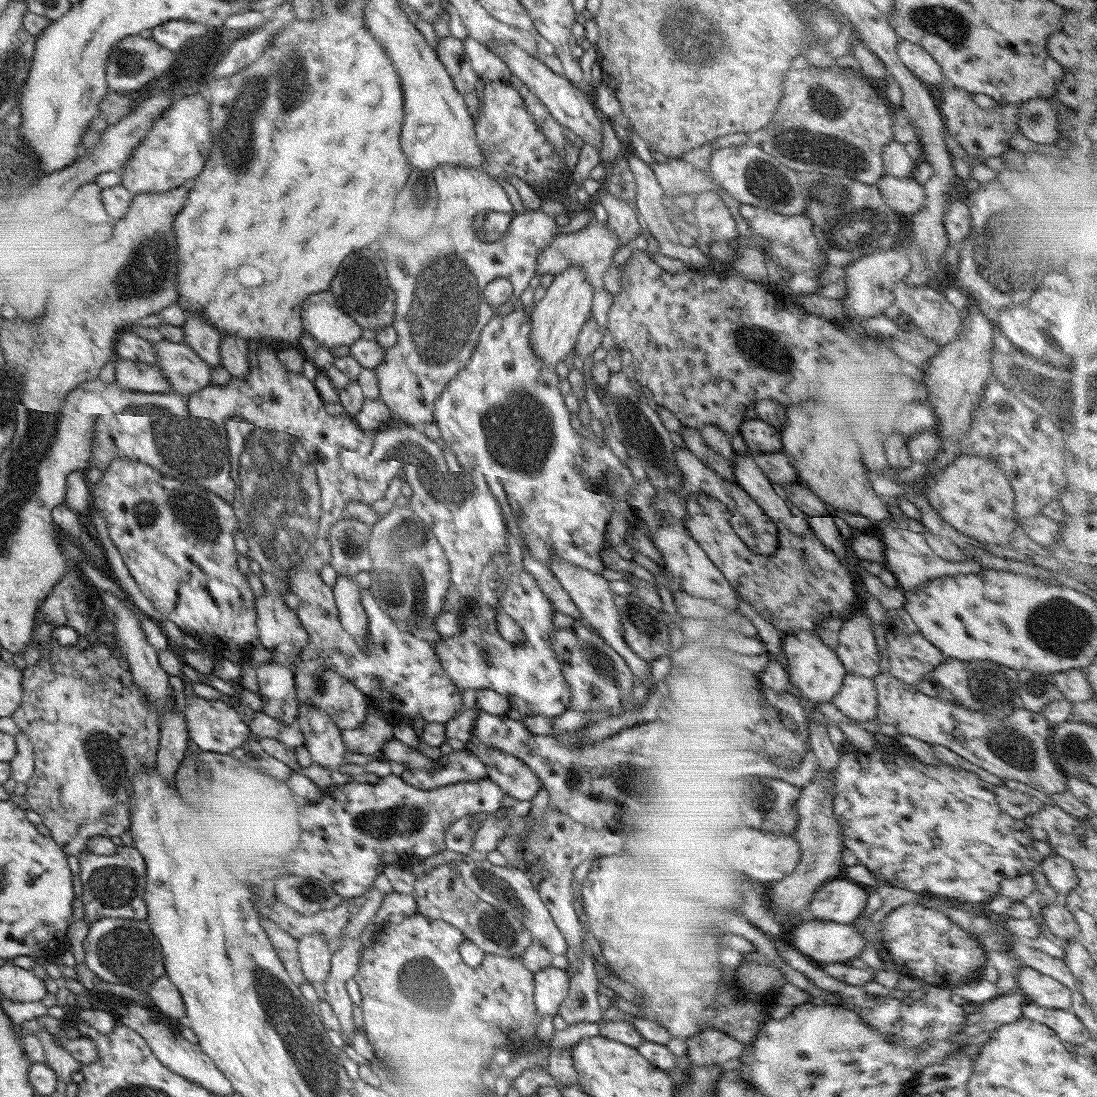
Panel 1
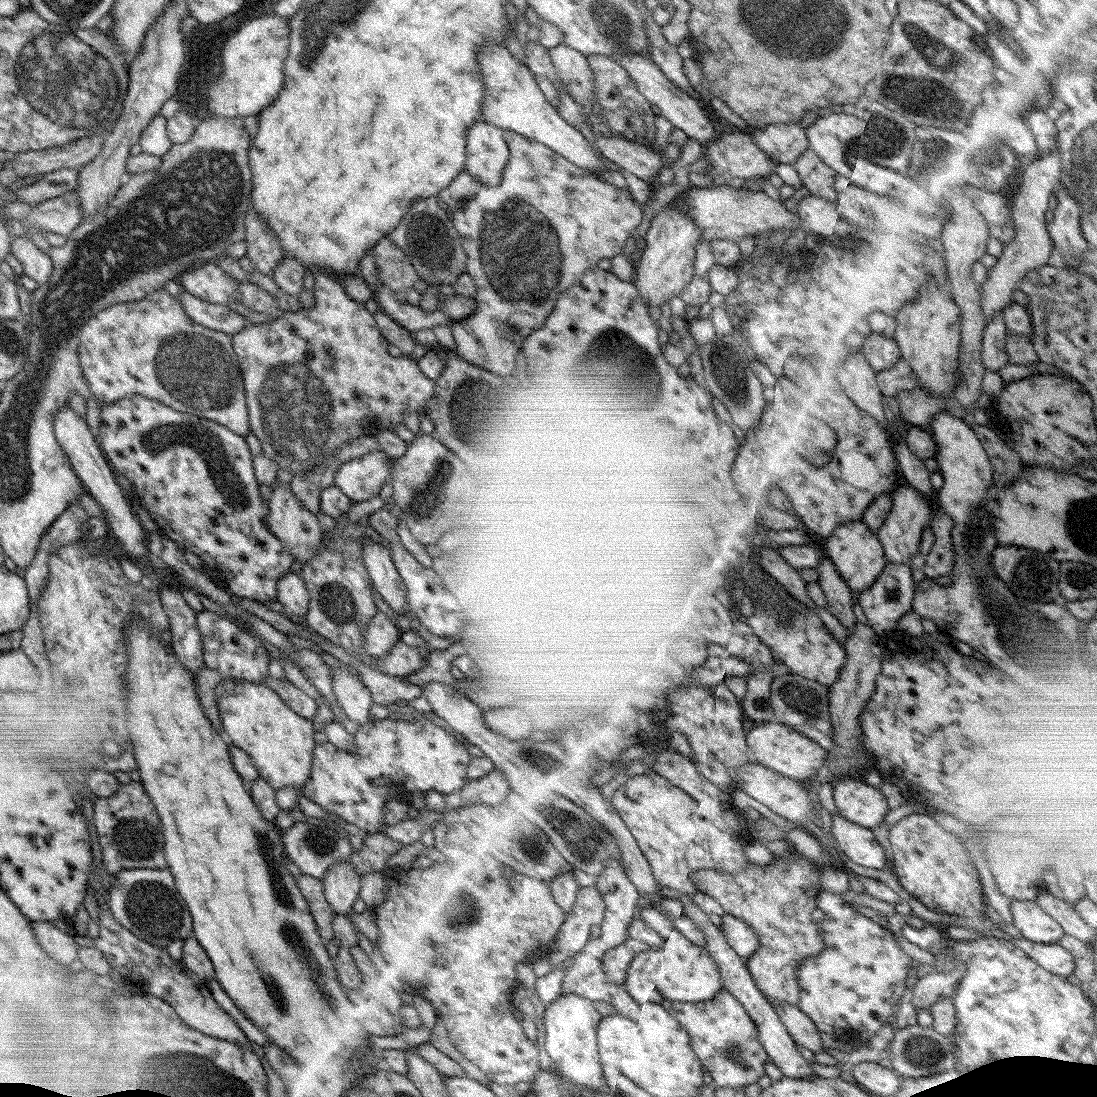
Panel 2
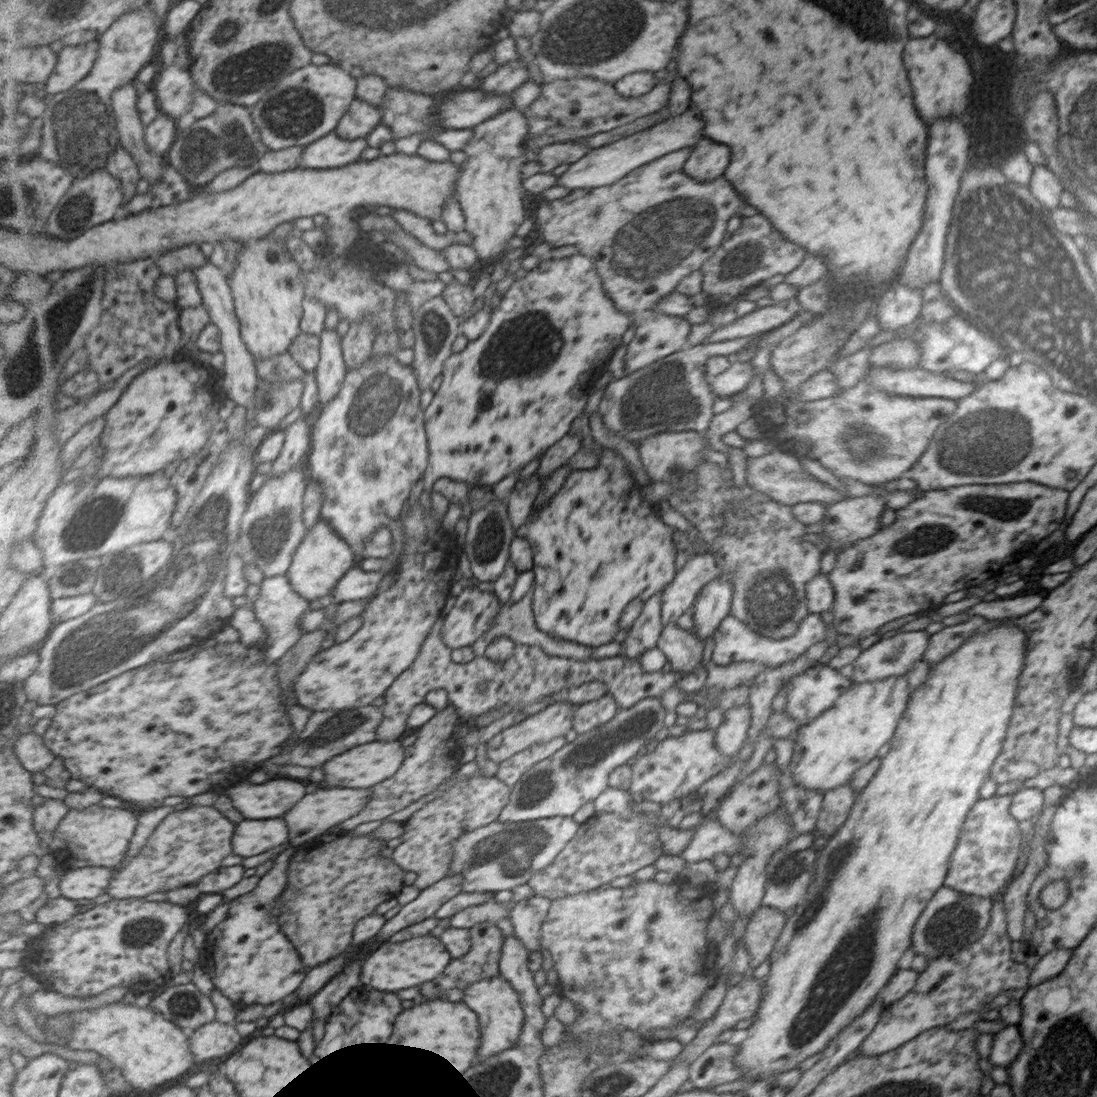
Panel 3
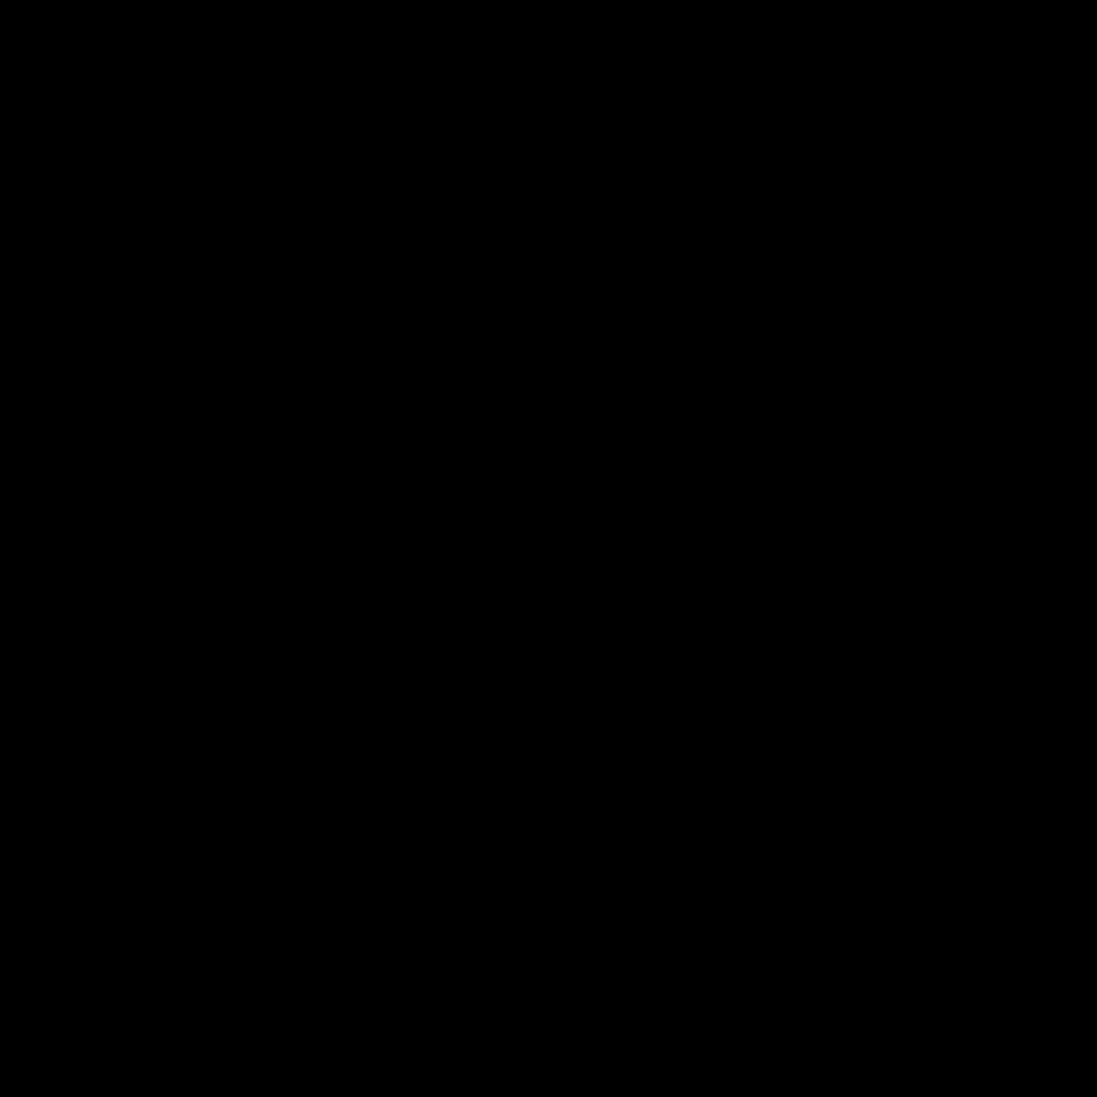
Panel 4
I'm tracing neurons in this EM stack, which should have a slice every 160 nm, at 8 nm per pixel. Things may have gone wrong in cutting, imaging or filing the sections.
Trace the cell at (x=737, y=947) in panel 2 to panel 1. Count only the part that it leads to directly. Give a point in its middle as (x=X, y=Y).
(x=712, y=1047)

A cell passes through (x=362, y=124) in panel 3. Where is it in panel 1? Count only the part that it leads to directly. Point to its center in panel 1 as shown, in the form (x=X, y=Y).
(x=715, y=225)

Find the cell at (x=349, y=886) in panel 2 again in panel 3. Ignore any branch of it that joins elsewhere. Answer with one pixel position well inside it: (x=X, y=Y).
(x=765, y=838)

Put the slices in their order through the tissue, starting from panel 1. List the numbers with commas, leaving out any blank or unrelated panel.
1, 2, 3

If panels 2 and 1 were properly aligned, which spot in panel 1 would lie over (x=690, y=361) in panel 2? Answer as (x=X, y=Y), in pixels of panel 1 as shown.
(x=587, y=395)

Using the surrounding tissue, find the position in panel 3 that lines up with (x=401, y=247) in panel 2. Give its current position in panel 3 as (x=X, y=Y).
(x=771, y=267)

